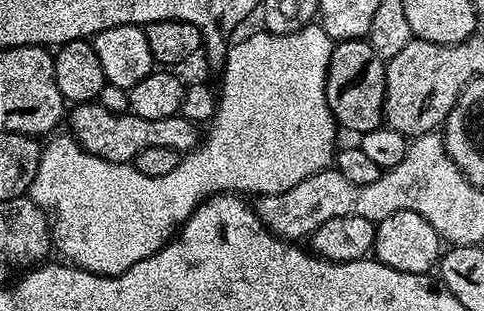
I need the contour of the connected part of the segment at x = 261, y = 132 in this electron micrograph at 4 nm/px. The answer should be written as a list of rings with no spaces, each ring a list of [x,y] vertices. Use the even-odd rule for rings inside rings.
[[[308,25],[288,35],[275,35],[259,29],[256,35],[241,40],[236,47],[234,44],[221,68],[223,92],[220,90],[217,95],[215,118],[206,128],[199,146],[186,152],[165,177],[145,177],[145,173],[131,163],[110,163],[90,155],[70,133],[56,134],[50,140],[52,143],[42,148],[37,177],[33,177],[29,192],[29,198],[49,216],[54,250],[60,251],[68,264],[82,271],[120,275],[132,267],[135,260],[149,257],[152,251],[160,251],[187,218],[212,195],[276,195],[293,189],[293,185],[305,181],[305,177],[328,170],[337,151],[337,124],[325,97],[325,77],[332,46],[332,39],[318,25]]]

